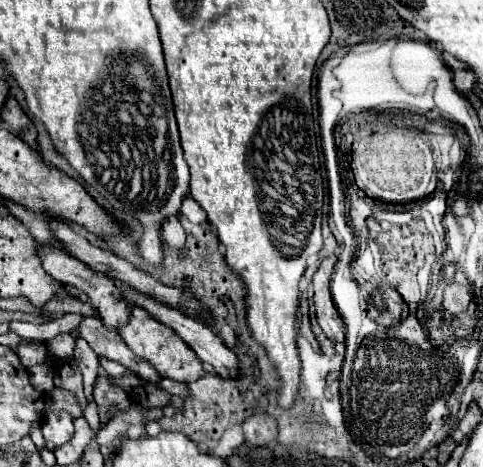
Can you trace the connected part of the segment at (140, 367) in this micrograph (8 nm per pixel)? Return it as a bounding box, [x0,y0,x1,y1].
[77,318,161,382]

